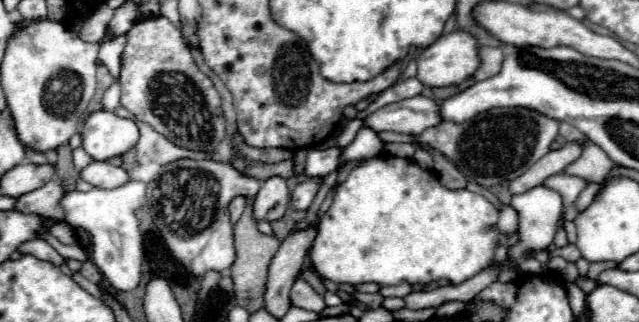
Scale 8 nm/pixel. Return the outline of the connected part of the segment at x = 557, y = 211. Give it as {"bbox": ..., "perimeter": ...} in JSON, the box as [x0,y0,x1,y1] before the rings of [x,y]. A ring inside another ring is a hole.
{"bbox":[510,185,562,261],"perimeter":[[[540,185],[526,193],[512,195],[510,205],[520,217],[520,243],[510,247],[510,257],[520,261],[526,251],[540,251],[552,243],[562,215],[562,197]]]}

